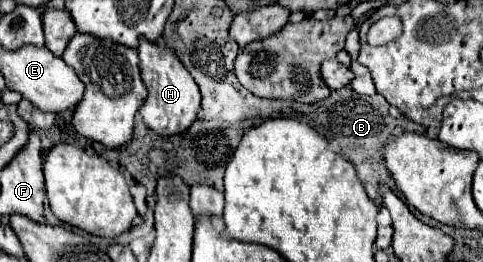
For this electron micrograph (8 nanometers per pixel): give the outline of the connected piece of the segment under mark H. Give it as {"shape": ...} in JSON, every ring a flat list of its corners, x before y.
{"shape":[[140,38,138,56,140,56,142,82,148,90,148,98,138,110,144,124,162,136,182,134,196,120,196,110,200,106,198,84,188,74,184,64,178,60,174,50,168,50,168,46,164,44,156,44,156,42,148,42,146,38]]}

